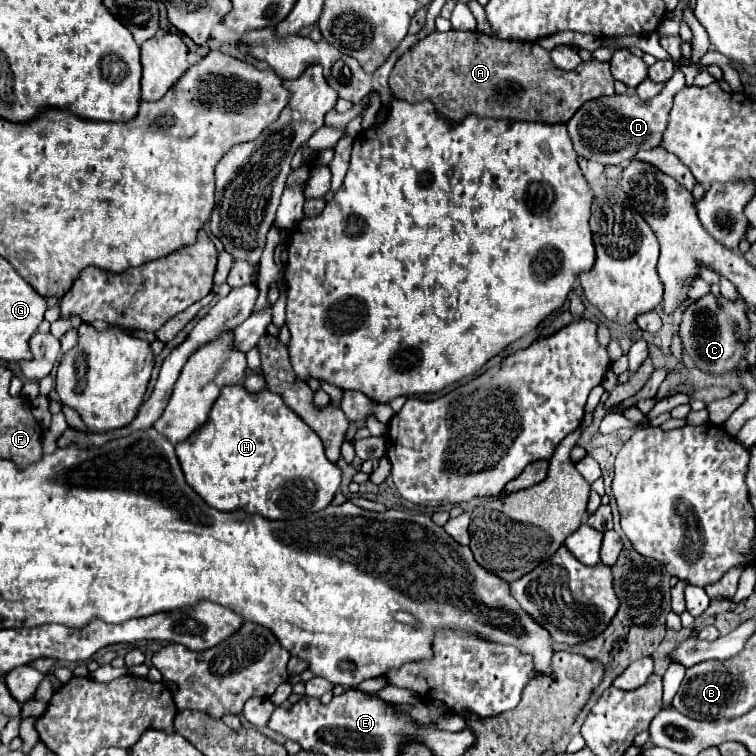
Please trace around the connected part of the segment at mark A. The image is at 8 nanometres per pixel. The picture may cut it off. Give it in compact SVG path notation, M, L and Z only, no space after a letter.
M449 30L449 32L431 32L427 38L423 38L417 46L413 46L411 50L407 50L401 60L397 60L397 64L393 66L393 72L389 76L389 88L393 92L395 98L401 98L401 100L407 100L407 102L423 102L423 100L431 100L437 108L439 114L447 116L449 120L457 122L461 118L465 118L467 114L477 114L477 116L487 116L487 118L507 118L507 120L541 120L541 122L547 122L547 124L565 124L585 102L589 100L595 100L595 98L601 98L601 96L609 96L609 94L615 94L613 92L613 76L609 72L609 62L599 62L599 60L589 60L589 62L583 62L579 68L571 70L571 72L565 72L565 70L559 70L551 58L549 58L549 52L543 50L541 46L537 44L517 44L517 40L497 40L497 38L491 38L483 32L459 32L459 30Z

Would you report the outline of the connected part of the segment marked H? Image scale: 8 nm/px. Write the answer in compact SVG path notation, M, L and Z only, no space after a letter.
M235 384L235 386L225 386L219 394L219 400L215 400L211 412L209 412L209 418L207 422L197 428L187 440L183 440L181 444L175 446L175 452L177 452L177 458L181 462L181 468L183 468L183 474L185 474L185 480L187 484L209 504L213 506L215 510L221 510L221 512L235 512L235 510L245 510L247 514L261 514L263 518L269 518L269 520L295 520L295 518L301 518L301 516L307 516L307 514L313 514L313 512L319 512L323 510L325 506L331 504L335 492L339 490L339 484L341 484L341 470L331 464L327 458L325 458L325 450L323 450L323 442L321 438L289 408L283 404L281 396L277 396L275 392L269 392L269 390L261 390L261 392L247 392L241 384Z

